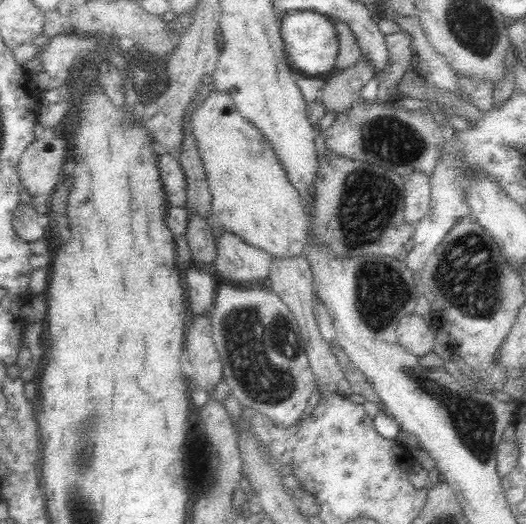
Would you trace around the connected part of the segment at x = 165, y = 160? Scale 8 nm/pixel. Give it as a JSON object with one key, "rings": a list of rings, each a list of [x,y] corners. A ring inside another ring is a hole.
{"rings":[[[171,153],[160,155],[157,166],[166,199],[172,205],[184,208],[187,205],[187,184],[177,157]]]}

